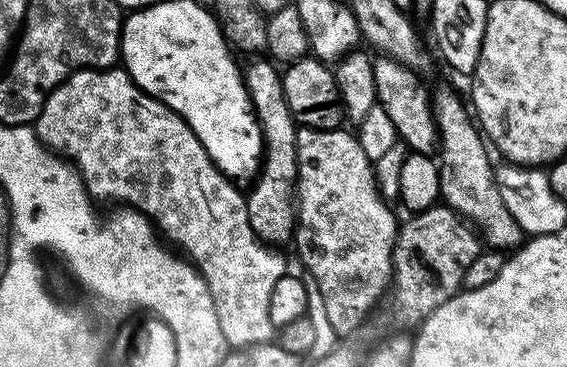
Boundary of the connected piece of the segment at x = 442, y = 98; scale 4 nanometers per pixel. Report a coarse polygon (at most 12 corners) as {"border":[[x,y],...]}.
{"border":[[434,92],[439,194],[488,248],[525,232],[465,103]]}

